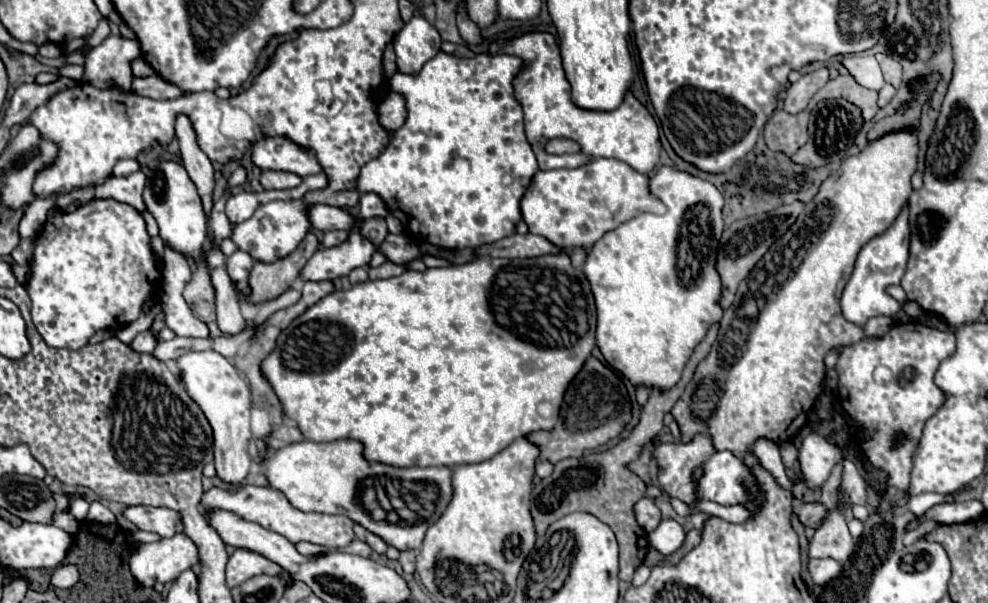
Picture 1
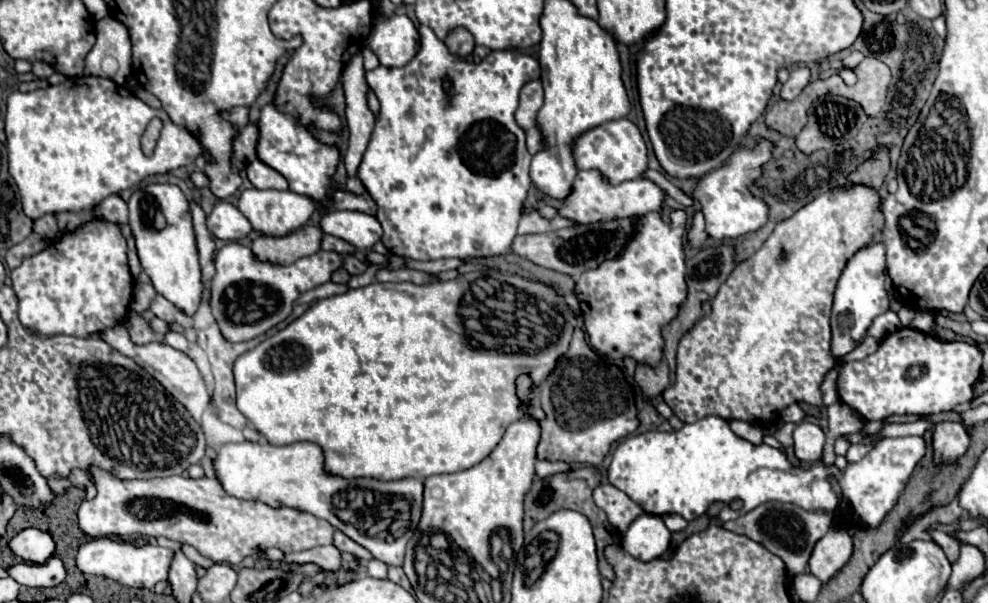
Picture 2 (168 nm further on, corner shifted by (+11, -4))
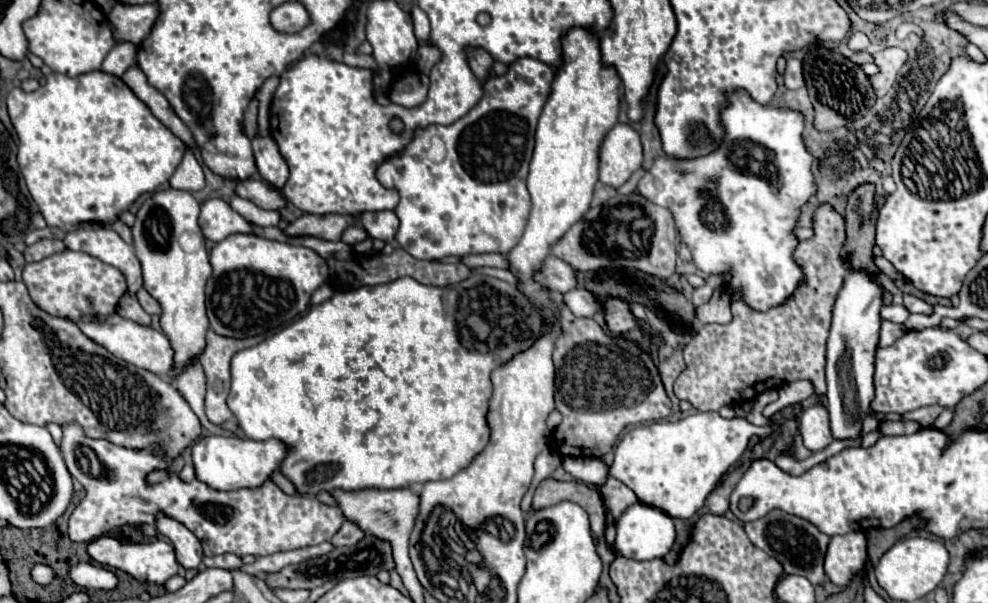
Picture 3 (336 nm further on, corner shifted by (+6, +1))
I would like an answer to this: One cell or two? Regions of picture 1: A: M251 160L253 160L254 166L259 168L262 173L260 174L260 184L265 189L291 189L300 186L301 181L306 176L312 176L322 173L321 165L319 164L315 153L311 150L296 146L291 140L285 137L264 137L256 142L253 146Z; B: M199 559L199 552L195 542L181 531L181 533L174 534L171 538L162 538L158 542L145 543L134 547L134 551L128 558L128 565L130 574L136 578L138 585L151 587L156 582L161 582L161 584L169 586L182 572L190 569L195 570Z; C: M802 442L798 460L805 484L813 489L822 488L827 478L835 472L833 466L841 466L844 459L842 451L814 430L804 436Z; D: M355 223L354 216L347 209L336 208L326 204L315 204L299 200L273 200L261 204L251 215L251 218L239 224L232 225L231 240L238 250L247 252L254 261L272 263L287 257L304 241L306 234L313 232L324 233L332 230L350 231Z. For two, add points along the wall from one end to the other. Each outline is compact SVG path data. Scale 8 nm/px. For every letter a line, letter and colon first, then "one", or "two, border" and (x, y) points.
A: two, border (262, 171), (266, 169), (290, 171), (296, 173), (301, 179)
B: one
C: one
D: two, border (310, 205), (306, 209), (306, 214), (311, 230)

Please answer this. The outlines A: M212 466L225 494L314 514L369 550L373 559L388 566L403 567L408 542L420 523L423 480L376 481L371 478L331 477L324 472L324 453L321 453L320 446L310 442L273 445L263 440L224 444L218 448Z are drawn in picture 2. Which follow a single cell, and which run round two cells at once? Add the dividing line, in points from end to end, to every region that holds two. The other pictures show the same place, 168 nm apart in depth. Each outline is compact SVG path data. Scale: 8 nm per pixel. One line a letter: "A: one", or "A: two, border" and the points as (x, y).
A: one

